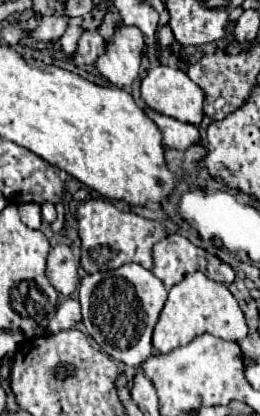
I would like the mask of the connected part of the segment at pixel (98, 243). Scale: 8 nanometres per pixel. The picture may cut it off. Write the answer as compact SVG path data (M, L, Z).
M89 199L77 207L77 231L81 239L81 267L87 273L117 269L125 263L139 263L145 269L153 267L151 249L165 235L157 221L145 219L133 211L121 211L107 199Z

